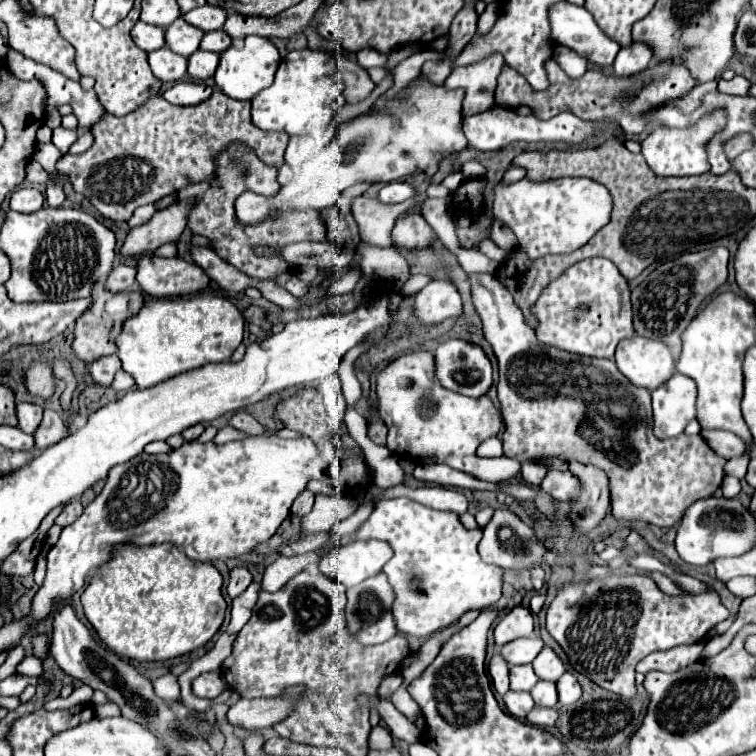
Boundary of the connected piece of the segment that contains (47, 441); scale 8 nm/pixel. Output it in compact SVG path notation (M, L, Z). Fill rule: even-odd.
M47 409L43 415L43 421L33 437L35 437L37 449L47 449L47 447L55 445L57 441L61 441L67 433L69 433L69 429L63 423L63 415L59 411Z

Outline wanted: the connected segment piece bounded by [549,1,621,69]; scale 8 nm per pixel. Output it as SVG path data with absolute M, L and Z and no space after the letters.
M561 1L561 3L553 5L553 11L551 11L549 19L551 19L551 37L553 37L553 41L559 43L559 45L567 45L569 49L573 49L581 57L585 57L585 61L591 67L601 67L601 69L609 67L613 63L615 55L621 49L621 45L617 41L613 41L611 37L607 37L601 31L601 27L595 23L593 15L585 7L573 5L569 1Z

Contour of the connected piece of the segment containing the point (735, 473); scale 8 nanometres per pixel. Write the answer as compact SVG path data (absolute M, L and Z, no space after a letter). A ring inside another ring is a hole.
M743 455L743 457L737 457L737 459L731 459L731 461L727 461L727 465L725 465L725 475L731 475L731 477L737 477L737 479L743 479L745 473L747 473L747 465L749 465L749 455Z

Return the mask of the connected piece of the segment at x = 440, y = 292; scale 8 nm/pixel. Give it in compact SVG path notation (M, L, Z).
M443 279L431 281L415 295L413 315L425 327L441 323L449 317L461 317L463 305L457 287Z

